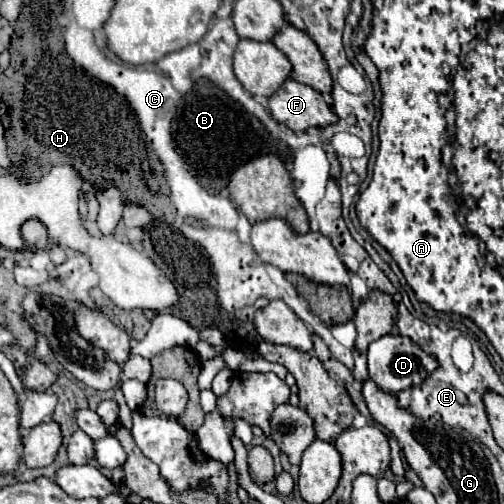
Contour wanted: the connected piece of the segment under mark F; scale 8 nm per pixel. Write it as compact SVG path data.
M287 80L269 98L269 112L277 122L289 126L295 132L309 130L309 126L323 128L339 120L333 108L325 104L321 92L297 80Z

